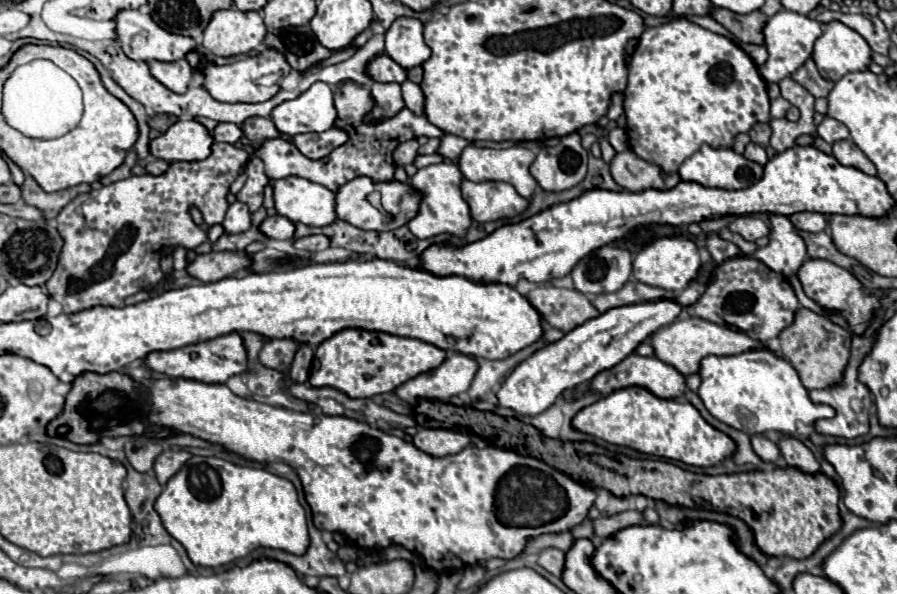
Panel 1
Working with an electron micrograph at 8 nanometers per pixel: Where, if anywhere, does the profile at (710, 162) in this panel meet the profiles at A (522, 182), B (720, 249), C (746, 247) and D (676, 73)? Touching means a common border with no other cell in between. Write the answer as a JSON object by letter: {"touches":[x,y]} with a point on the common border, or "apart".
{"A":"apart","B":"apart","C":"apart","D":{"touches":[699,148]}}

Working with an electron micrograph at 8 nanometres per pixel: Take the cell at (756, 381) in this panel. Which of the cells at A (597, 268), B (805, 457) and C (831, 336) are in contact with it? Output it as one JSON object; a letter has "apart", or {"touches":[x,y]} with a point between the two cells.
{"A":"apart","B":{"touches":[784,432]},"C":{"touches":[795,370]}}

